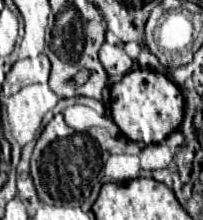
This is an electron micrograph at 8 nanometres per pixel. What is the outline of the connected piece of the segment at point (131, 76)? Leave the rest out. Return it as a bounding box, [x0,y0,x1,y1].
[110,69,184,145]

